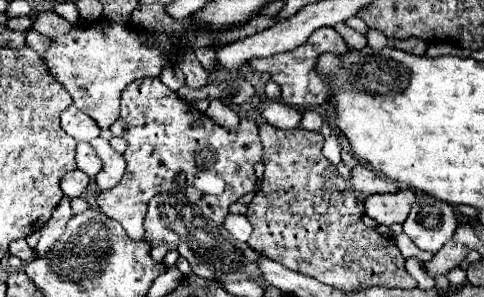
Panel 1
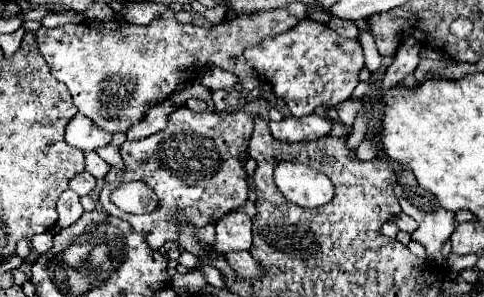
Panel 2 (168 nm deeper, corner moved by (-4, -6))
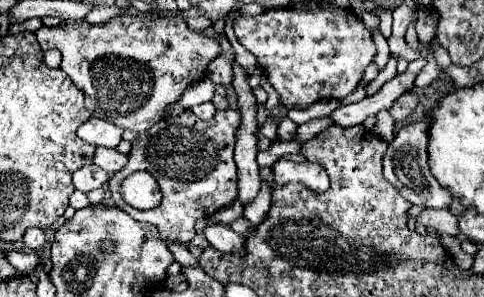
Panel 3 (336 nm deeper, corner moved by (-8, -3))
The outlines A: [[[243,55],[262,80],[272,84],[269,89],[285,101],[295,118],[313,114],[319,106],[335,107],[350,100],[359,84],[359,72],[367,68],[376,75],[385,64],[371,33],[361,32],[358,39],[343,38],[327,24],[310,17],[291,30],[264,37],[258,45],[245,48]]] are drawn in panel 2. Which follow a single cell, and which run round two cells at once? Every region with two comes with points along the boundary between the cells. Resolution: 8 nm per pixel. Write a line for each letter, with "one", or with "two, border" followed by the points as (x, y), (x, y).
A: two, border (358, 39), (362, 48), (365, 67)

